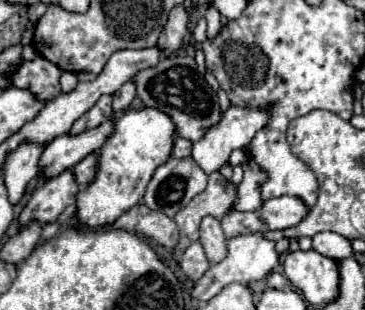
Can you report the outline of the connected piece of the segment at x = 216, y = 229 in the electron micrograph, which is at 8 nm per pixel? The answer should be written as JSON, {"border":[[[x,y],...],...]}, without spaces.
{"border":[[[206,216],[200,224],[200,244],[206,252],[210,264],[218,264],[218,260],[226,258],[226,238],[222,234],[222,226],[216,218]]]}

